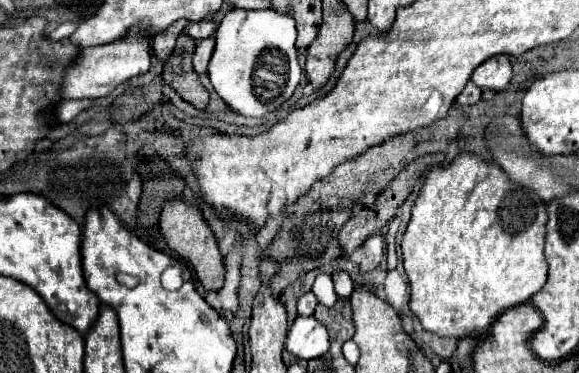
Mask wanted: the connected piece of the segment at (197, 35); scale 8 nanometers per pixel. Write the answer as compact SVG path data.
M201 20L201 22L193 22L193 24L187 24L187 28L185 28L185 34L189 36L189 38L193 38L193 40L203 40L203 38L209 38L209 36L213 36L215 34L215 28L217 28L217 24L215 22L211 22L211 20Z

